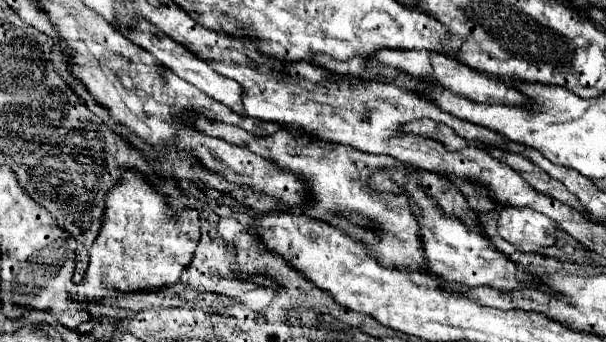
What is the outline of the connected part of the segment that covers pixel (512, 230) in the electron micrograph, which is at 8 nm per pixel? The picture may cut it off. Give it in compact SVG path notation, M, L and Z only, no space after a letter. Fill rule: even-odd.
M506 205L498 215L498 233L520 251L540 251L556 241L556 223L534 209Z

